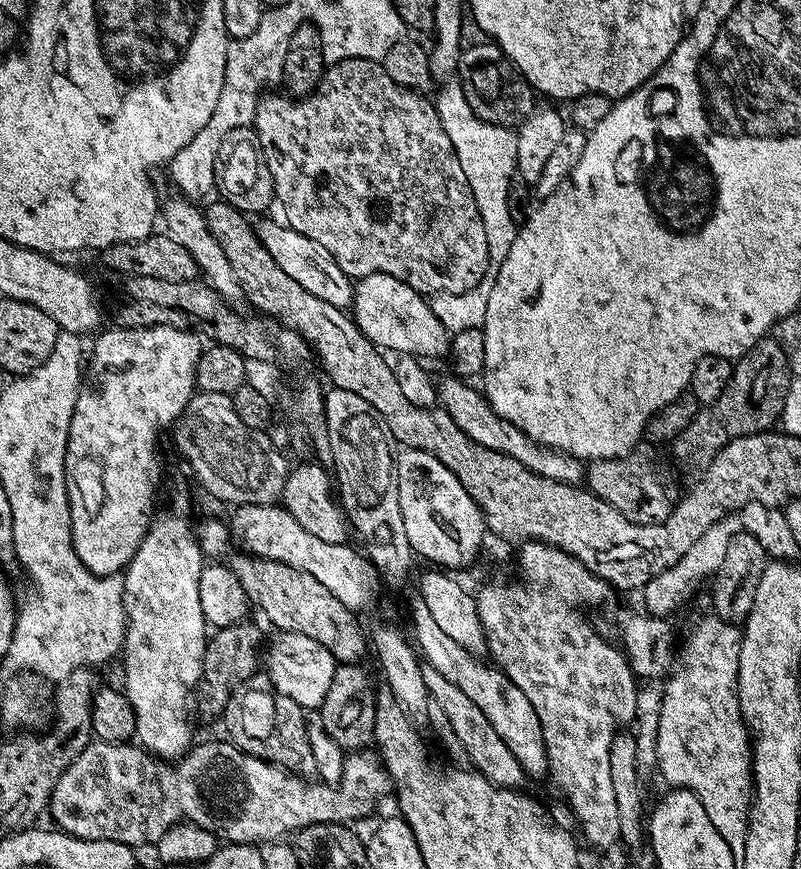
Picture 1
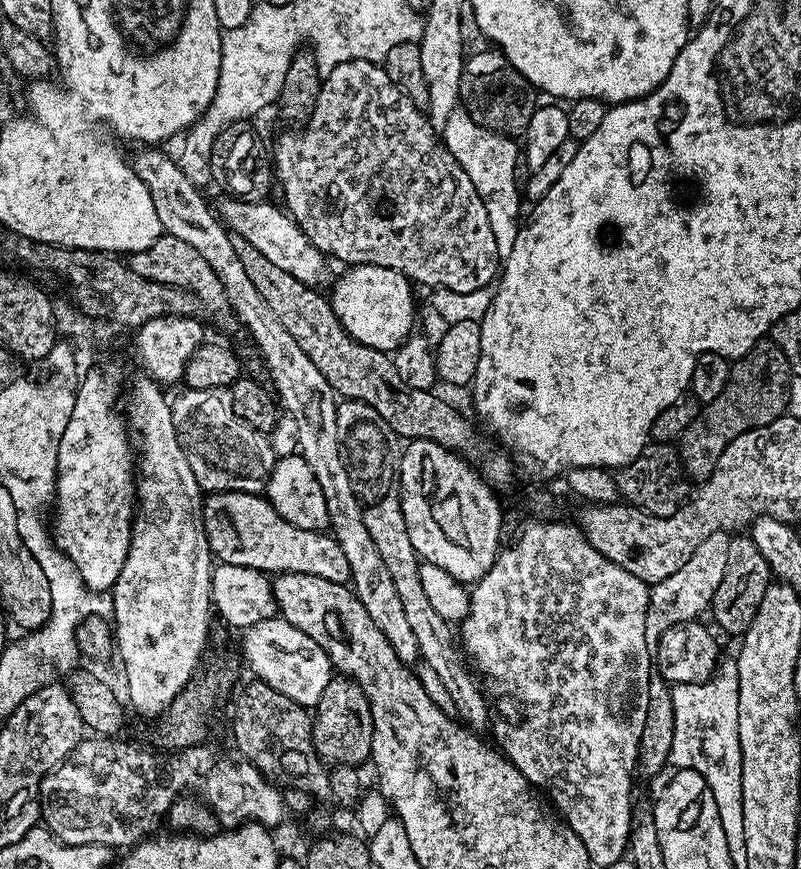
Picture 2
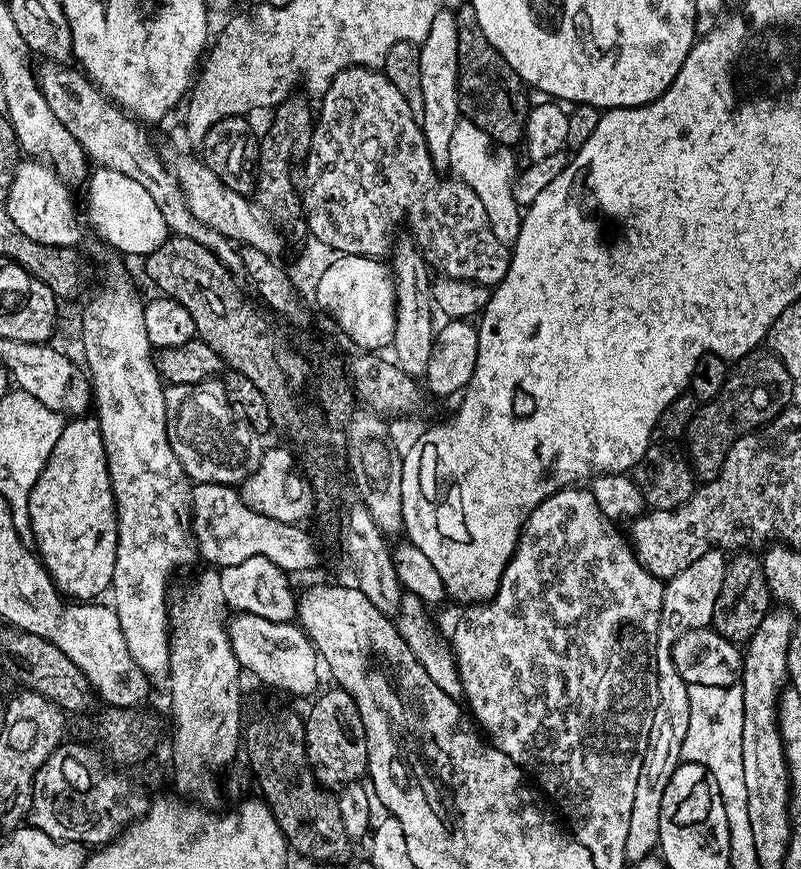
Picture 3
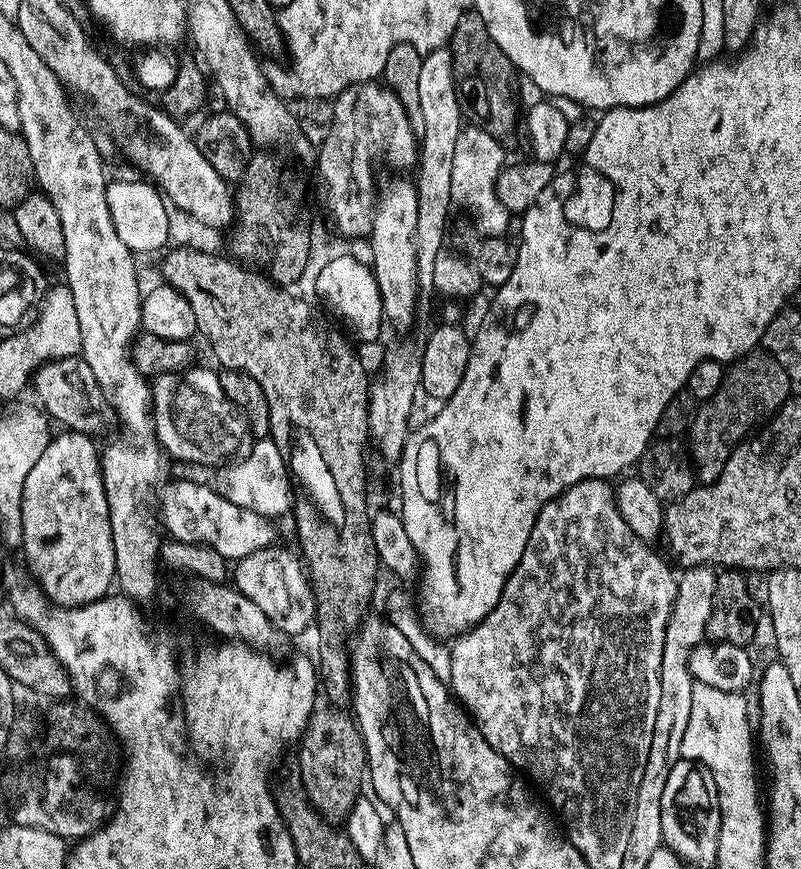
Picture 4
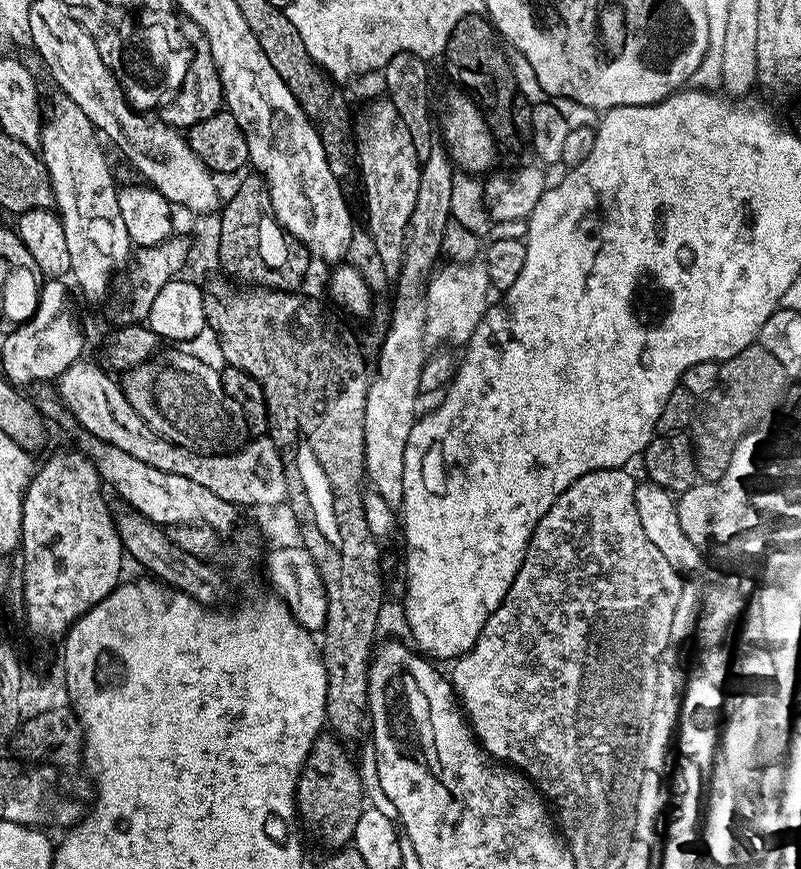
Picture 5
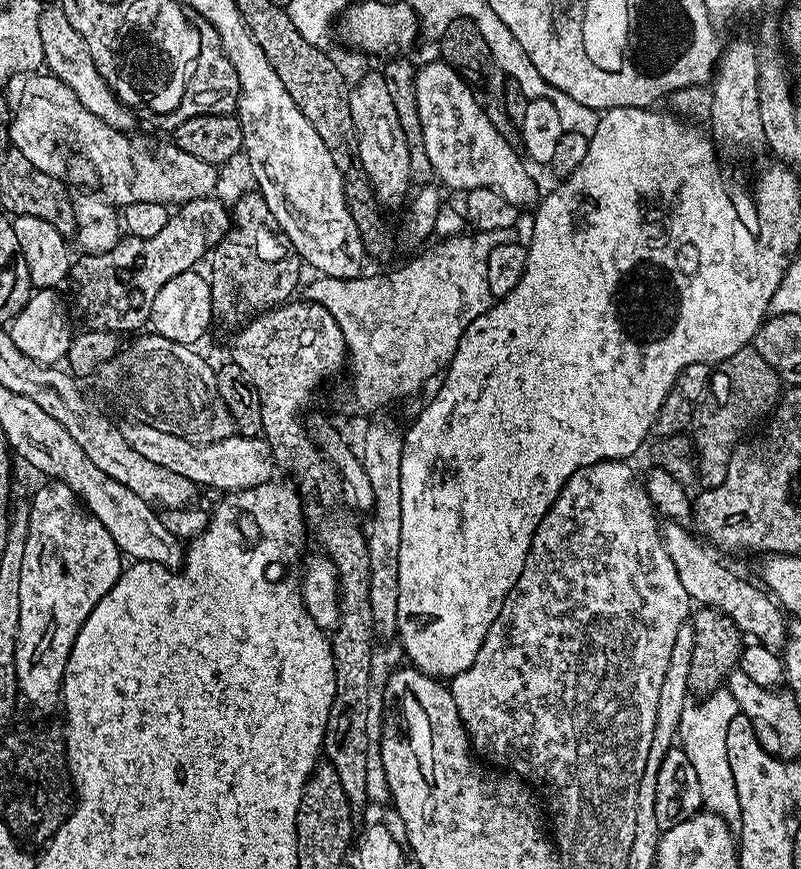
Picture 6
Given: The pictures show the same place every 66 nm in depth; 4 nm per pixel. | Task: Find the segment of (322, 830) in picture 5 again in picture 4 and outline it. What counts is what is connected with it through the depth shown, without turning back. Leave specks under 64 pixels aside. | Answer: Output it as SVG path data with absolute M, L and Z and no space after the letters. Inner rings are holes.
M320 706L312 713L308 720L308 729L298 741L300 748L300 773L298 779L300 785L306 790L308 801L318 810L318 814L323 820L333 822L347 821L350 810L354 802L361 796L362 788L360 783L365 783L368 770L368 755L364 739L360 733L360 727L357 726L355 719L345 709L340 706Z

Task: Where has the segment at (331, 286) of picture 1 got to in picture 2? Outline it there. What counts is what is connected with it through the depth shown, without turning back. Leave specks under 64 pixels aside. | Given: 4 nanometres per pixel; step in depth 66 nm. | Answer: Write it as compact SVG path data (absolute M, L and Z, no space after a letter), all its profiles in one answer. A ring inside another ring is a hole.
M224 198L220 208L218 204L218 215L232 236L240 236L246 242L250 242L250 246L254 246L254 250L261 252L265 258L270 258L274 266L286 270L286 274L294 274L298 282L309 286L321 286L320 284L327 285L333 279L334 272L328 269L329 257L313 246L310 238L306 238L306 234L283 207L275 208L272 202L246 202Z

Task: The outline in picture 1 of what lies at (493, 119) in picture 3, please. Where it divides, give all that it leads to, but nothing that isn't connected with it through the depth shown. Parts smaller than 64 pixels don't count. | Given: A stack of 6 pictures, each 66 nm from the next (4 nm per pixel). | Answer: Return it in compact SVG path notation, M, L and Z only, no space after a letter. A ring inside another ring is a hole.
M495 42L484 43L488 44L469 43L460 54L458 81L465 92L466 101L482 122L511 130L519 129L526 118L537 111L537 93L524 77L524 73Z

